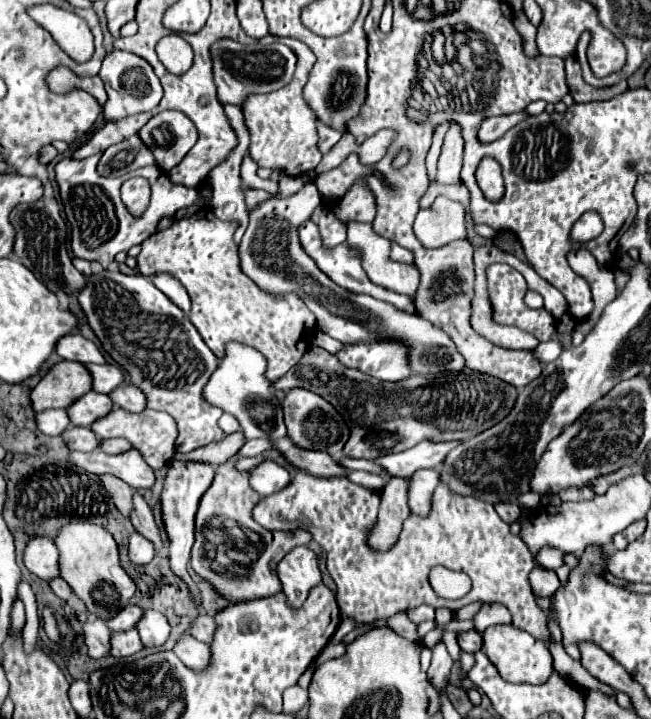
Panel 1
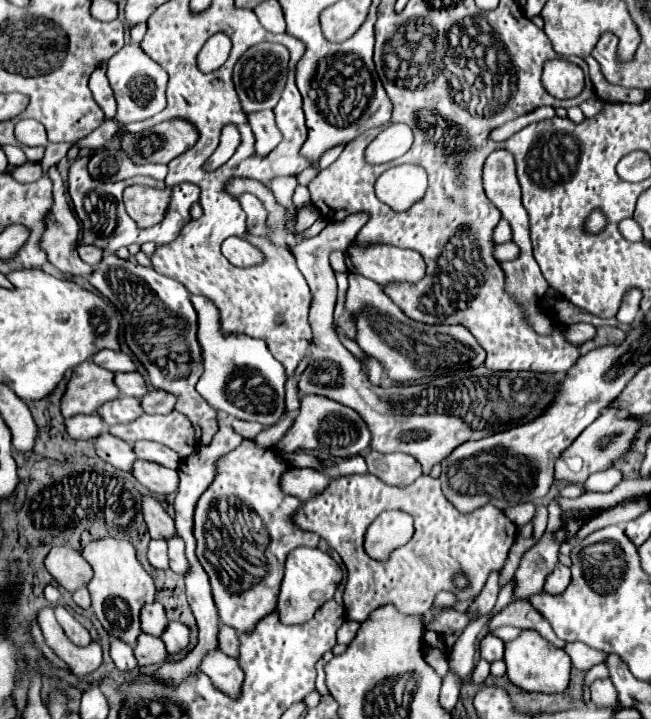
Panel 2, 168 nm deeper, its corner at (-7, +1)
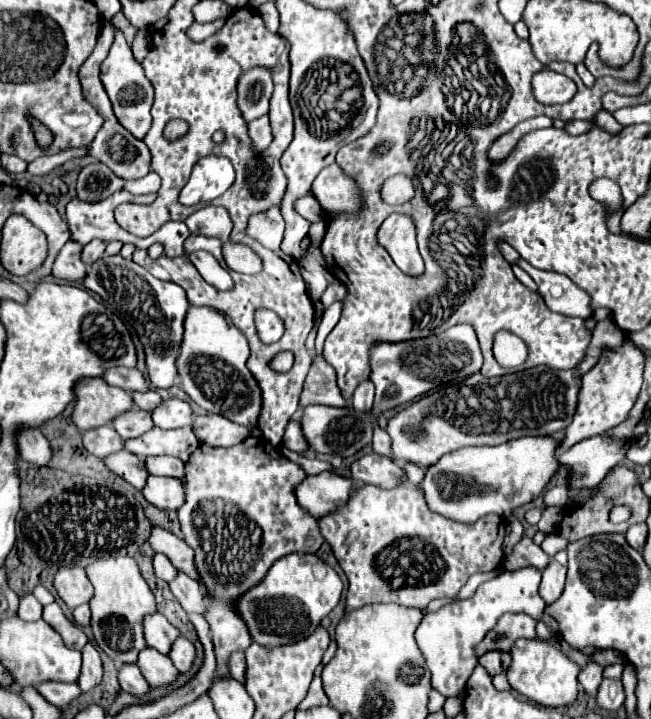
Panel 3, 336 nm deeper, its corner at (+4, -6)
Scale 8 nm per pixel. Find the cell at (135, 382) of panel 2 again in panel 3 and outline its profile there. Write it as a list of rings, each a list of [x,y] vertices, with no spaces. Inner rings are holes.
[[[149,391],[149,393],[133,393],[135,405],[143,411],[153,411],[157,405],[161,405],[163,397],[157,391]]]

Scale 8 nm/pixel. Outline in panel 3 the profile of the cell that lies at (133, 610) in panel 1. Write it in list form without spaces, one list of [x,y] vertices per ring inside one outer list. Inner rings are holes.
[[[153,613],[153,615],[145,617],[143,625],[145,625],[147,645],[157,649],[163,655],[169,655],[169,649],[171,649],[173,641],[181,635],[181,631],[177,627],[173,627],[161,613]]]

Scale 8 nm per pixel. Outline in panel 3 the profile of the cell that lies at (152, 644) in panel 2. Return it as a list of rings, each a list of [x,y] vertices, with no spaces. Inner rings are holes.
[[[151,647],[141,651],[137,665],[139,665],[141,673],[145,675],[145,679],[155,687],[175,683],[175,679],[179,675],[173,661],[169,661],[167,655],[157,653],[157,649],[151,649]]]

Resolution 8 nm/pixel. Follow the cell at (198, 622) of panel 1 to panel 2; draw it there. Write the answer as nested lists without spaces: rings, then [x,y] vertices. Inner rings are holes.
[[[220,624],[218,648],[220,648],[224,654],[228,654],[228,656],[236,658],[236,656],[238,656],[238,636],[236,636],[236,630],[232,630],[230,626]]]

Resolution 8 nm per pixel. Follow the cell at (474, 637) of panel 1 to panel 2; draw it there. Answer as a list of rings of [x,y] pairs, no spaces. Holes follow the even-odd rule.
[[[486,634],[482,640],[480,640],[480,656],[488,662],[494,662],[494,660],[502,660],[504,656],[504,642],[492,634]]]

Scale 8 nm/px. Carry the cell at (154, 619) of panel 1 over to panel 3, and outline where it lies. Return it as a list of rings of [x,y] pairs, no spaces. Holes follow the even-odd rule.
[[[179,637],[179,639],[173,643],[173,649],[171,649],[169,657],[171,657],[173,665],[175,665],[181,673],[185,673],[185,671],[191,669],[193,661],[195,661],[195,647],[193,647],[193,643],[191,643],[189,639]]]

